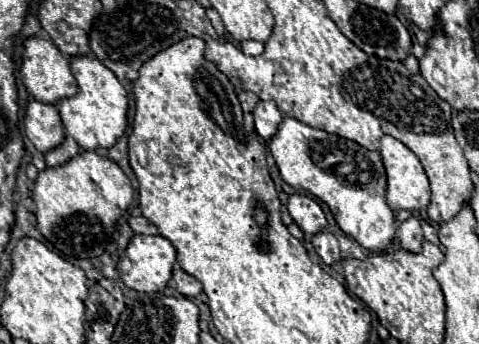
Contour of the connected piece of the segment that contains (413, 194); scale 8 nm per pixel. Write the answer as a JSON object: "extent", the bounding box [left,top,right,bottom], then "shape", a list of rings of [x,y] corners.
{"extent":[381,135,429,211],"shape":[[[391,135],[381,137],[381,157],[387,169],[387,203],[393,211],[417,211],[429,205],[429,179],[411,149]]]}

